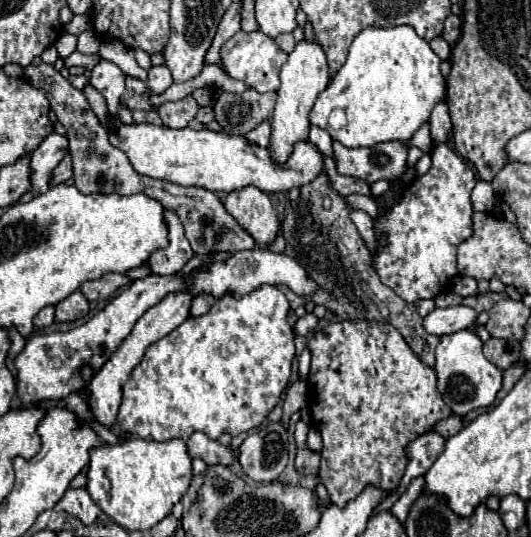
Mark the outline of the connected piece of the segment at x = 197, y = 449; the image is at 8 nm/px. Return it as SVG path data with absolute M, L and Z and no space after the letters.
M194 432L188 440L186 440L186 448L190 458L200 458L204 460L208 466L210 464L232 464L234 454L222 446L218 440L210 440L204 432Z

